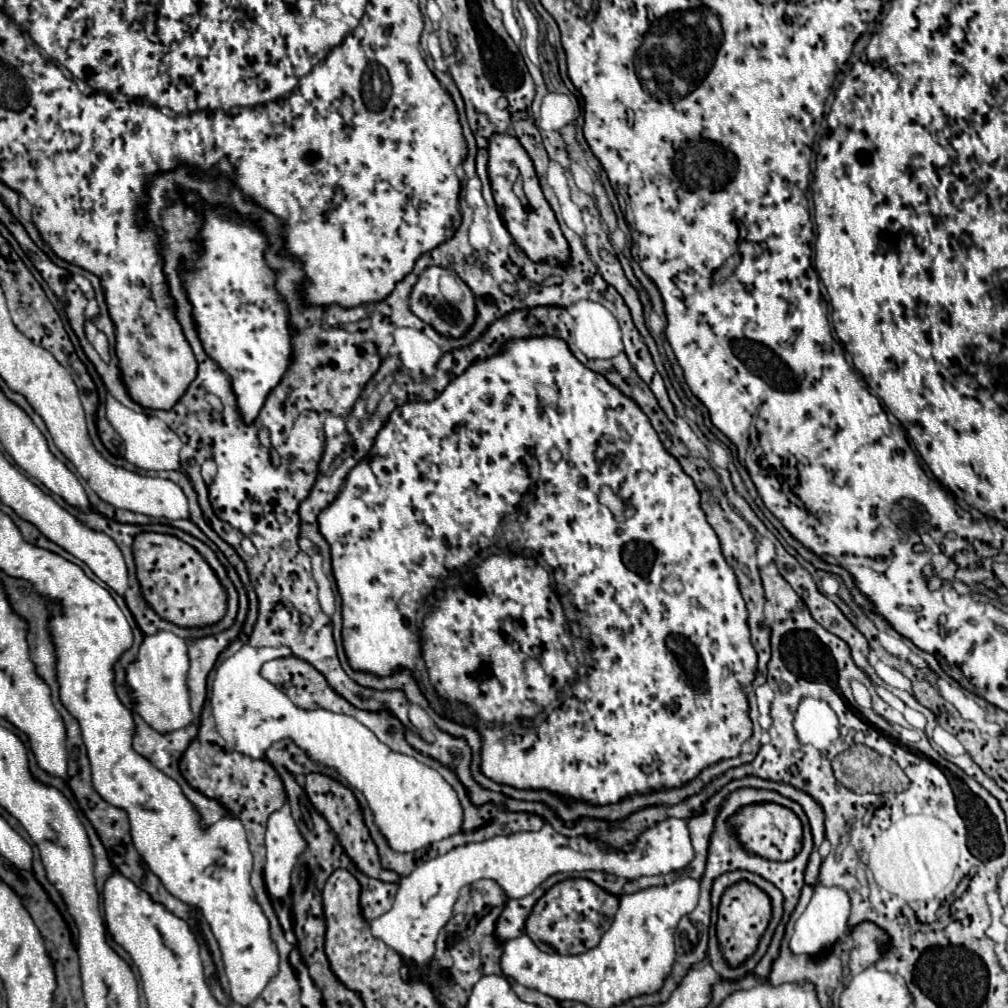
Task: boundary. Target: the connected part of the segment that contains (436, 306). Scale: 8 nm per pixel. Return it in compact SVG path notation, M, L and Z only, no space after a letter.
M429 266L423 270L423 274L419 276L417 284L411 290L409 296L409 308L415 316L419 316L421 320L425 320L427 324L431 324L439 334L443 336L451 336L451 338L459 338L475 320L475 298L473 292L465 286L465 294L461 302L447 302L439 290L439 278L441 274L445 274L447 270L441 266Z

